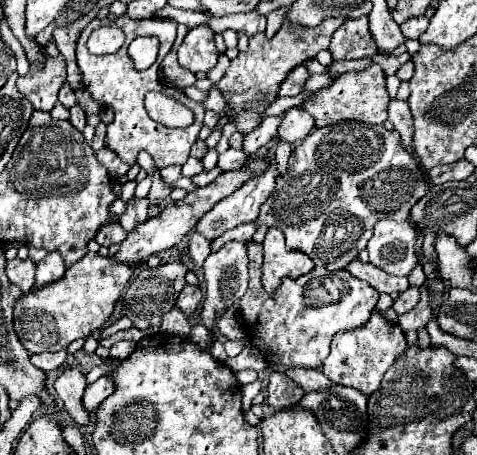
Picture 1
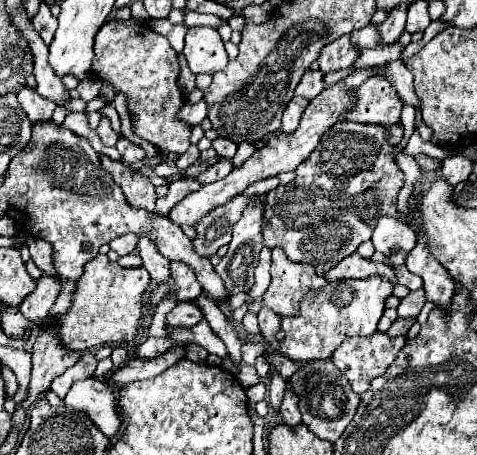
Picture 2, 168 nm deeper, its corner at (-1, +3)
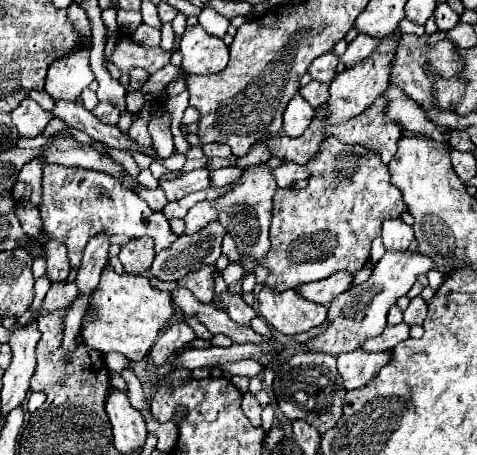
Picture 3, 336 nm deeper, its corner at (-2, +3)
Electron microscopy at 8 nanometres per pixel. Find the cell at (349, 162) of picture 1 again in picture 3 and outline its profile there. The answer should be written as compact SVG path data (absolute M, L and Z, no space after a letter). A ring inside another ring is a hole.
M329 137L319 147L319 157L313 157L305 167L311 171L307 187L277 189L273 199L275 207L269 231L271 249L267 251L267 257L263 257L261 267L269 269L265 285L277 293L283 289L295 289L309 281L321 281L339 271L357 273L369 261L371 241L381 235L381 223L385 219L399 219L401 213L407 211L399 189L391 183L387 165L383 165L375 153L369 153L359 145L345 145L335 137Z

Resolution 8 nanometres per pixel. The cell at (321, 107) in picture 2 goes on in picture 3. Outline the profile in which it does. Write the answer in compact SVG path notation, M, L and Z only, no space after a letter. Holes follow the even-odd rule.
M397 29L395 33L391 33L387 39L383 39L383 45L379 45L379 49L375 49L375 53L371 53L371 57L367 57L367 61L359 61L355 67L345 69L343 73L339 73L333 83L331 83L331 97L329 97L329 117L327 121L331 125L347 121L359 113L363 113L381 93L385 93L387 85L389 85L389 73L391 73L391 61L395 59L395 49L399 45L401 31Z

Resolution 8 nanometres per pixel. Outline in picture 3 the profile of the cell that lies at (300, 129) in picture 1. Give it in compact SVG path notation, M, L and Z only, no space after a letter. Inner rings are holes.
M297 93L289 101L289 105L287 105L285 113L283 113L283 131L285 131L285 135L289 135L289 137L303 135L303 131L311 123L313 113L315 113L315 109Z

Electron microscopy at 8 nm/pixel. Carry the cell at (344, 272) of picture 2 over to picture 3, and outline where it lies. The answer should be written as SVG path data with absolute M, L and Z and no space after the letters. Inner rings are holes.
M335 273L323 281L313 281L307 285L299 285L299 289L295 289L303 299L319 303L319 305L329 305L331 299L335 299L339 293L343 293L345 289L349 289L353 275L351 273Z

